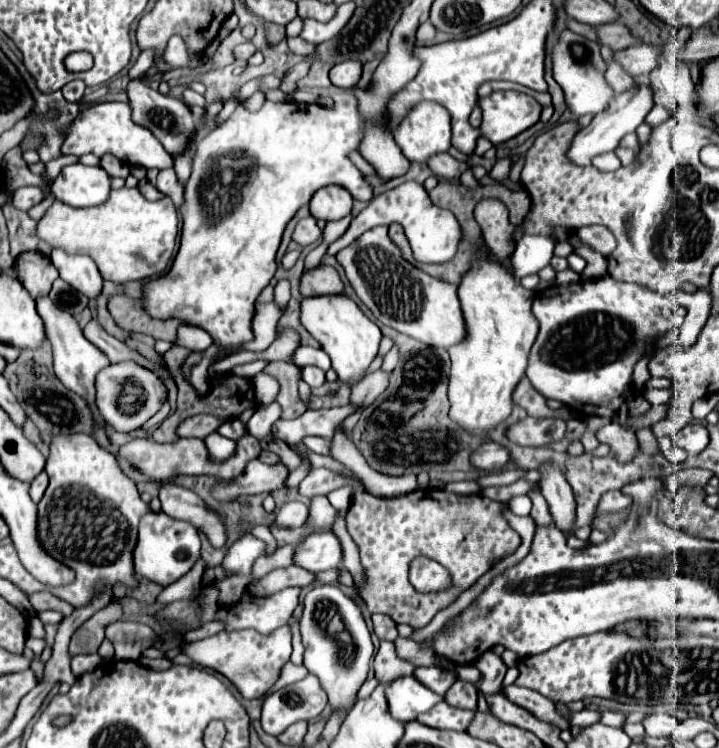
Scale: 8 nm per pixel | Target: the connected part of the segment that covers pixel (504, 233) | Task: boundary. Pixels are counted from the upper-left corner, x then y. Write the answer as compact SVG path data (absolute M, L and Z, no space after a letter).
M483 199L477 204L477 223L485 231L485 241L493 253L501 261L513 253L511 235L515 231L513 225L509 225L508 211L498 199Z

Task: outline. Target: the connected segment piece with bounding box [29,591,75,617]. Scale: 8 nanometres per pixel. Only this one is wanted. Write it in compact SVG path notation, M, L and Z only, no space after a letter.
M33 593L33 595L29 595L29 601L31 601L31 605L33 605L33 609L35 611L45 611L45 609L53 609L53 611L59 611L59 613L63 613L65 617L69 615L69 613L73 613L73 605L69 605L69 603L65 603L65 601L61 601L61 599L57 599L57 597L53 597L51 593Z

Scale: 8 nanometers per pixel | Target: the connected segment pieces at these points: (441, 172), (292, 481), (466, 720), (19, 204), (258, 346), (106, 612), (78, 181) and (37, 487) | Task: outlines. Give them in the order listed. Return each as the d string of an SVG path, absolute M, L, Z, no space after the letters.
M439 153L439 155L431 157L427 165L431 167L431 171L433 171L435 175L439 175L439 177L443 177L443 179L447 179L447 181L455 181L455 179L459 179L467 169L471 169L465 161L457 161L457 159L451 157L449 153Z
M303 459L301 466L290 472L286 482L287 488L297 487L301 483L301 481L308 475L310 466L310 462L306 459Z
M441 701L429 713L423 713L421 717L417 717L417 721L423 725L429 725L429 727L435 727L435 729L467 731L467 725L473 721L473 717L475 717L475 711L457 709L445 701Z
M24 186L13 193L12 203L15 208L21 209L21 211L29 211L33 205L37 205L45 197L42 188L36 186Z
M275 301L269 303L257 303L255 317L251 321L253 339L247 341L242 347L243 350L261 351L265 349L277 335L277 323L283 317L285 309L279 307Z
M111 603L109 607L97 611L89 621L85 621L75 635L71 637L69 643L69 655L79 655L79 653L97 653L101 641L103 641L103 627L111 621L121 619L121 609Z
M75 163L61 169L51 185L51 193L71 207L95 207L109 199L111 179L101 167Z
M43 471L37 479L33 479L33 483L31 483L31 499L33 499L35 503L41 501L43 493L45 493L45 489L47 489L47 483L49 483L49 477L47 477L45 471Z

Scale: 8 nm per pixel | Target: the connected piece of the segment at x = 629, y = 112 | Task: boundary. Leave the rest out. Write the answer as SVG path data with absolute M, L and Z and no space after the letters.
M640 85L635 86L631 91L625 91L625 93L617 95L609 109L605 109L603 113L593 117L593 121L573 137L571 147L567 149L569 161L579 165L579 167L591 167L593 165L593 157L617 149L621 137L625 137L627 133L633 133L643 123L645 115L651 111L651 107L653 107L652 94L653 91L649 86Z

